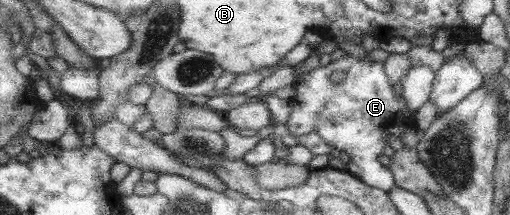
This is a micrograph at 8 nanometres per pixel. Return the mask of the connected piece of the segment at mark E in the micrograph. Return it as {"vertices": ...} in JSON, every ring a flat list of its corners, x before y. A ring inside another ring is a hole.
{"vertices":[[345,54,335,61,330,61,327,65,314,68,310,71,303,72,296,82,297,86,293,86,293,98,290,98,291,112,289,113,286,127,292,134,291,138,295,138,307,133,315,133,325,144,333,149,333,153,345,152,349,156,349,162,346,164,345,170,364,182,371,188,388,192,394,187,391,171,385,168,377,157,382,148,388,145,385,142,385,134,390,133,393,136,401,136,403,130,414,129,414,112,410,112,405,108,401,96,394,96,392,86,387,83,382,63,372,61,367,56,363,59],[333,72,343,72,341,82,333,84,329,77]]}

